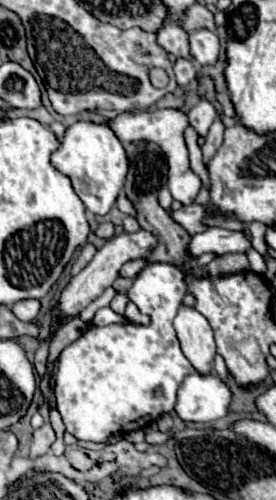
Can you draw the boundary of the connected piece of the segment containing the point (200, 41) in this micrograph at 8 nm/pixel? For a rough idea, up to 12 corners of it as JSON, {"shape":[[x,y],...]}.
{"shape":[[190,32],[190,52],[202,68],[216,64],[218,36]]}

